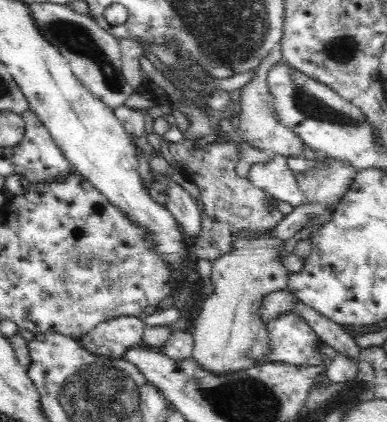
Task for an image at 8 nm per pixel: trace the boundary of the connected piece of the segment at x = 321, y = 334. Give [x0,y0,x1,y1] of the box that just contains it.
[293,300,361,362]

